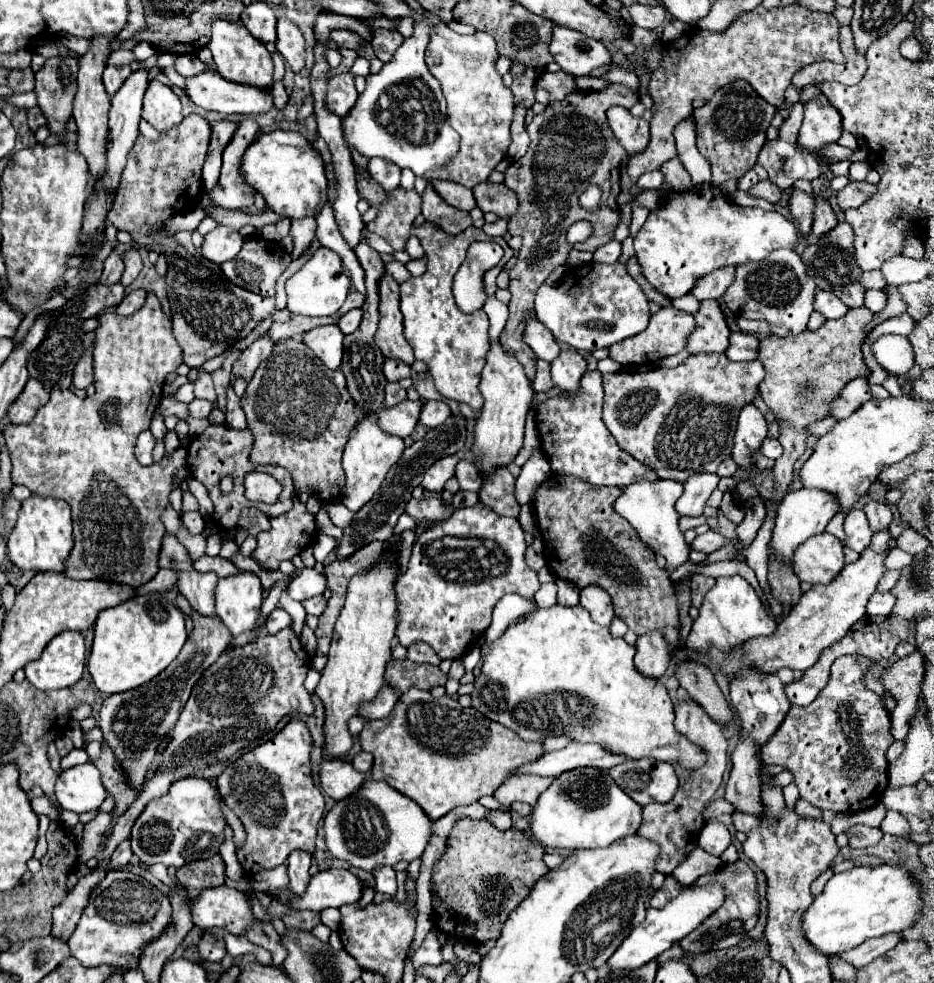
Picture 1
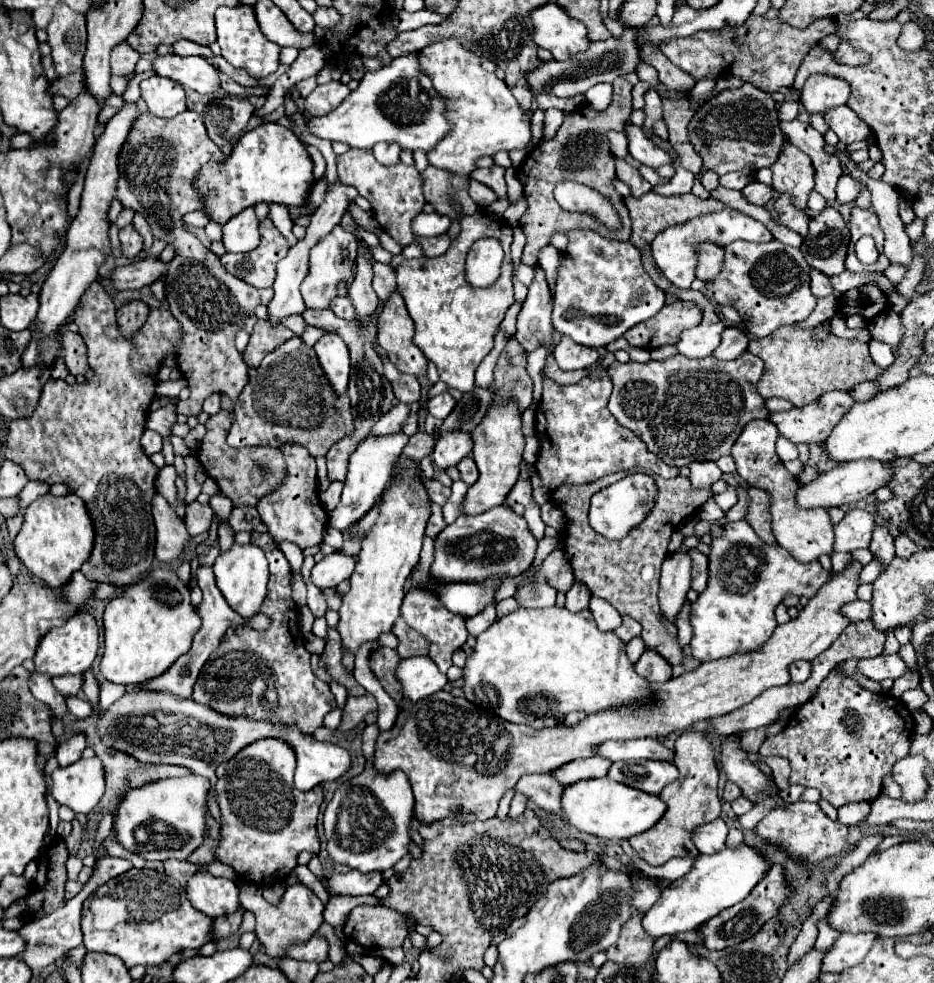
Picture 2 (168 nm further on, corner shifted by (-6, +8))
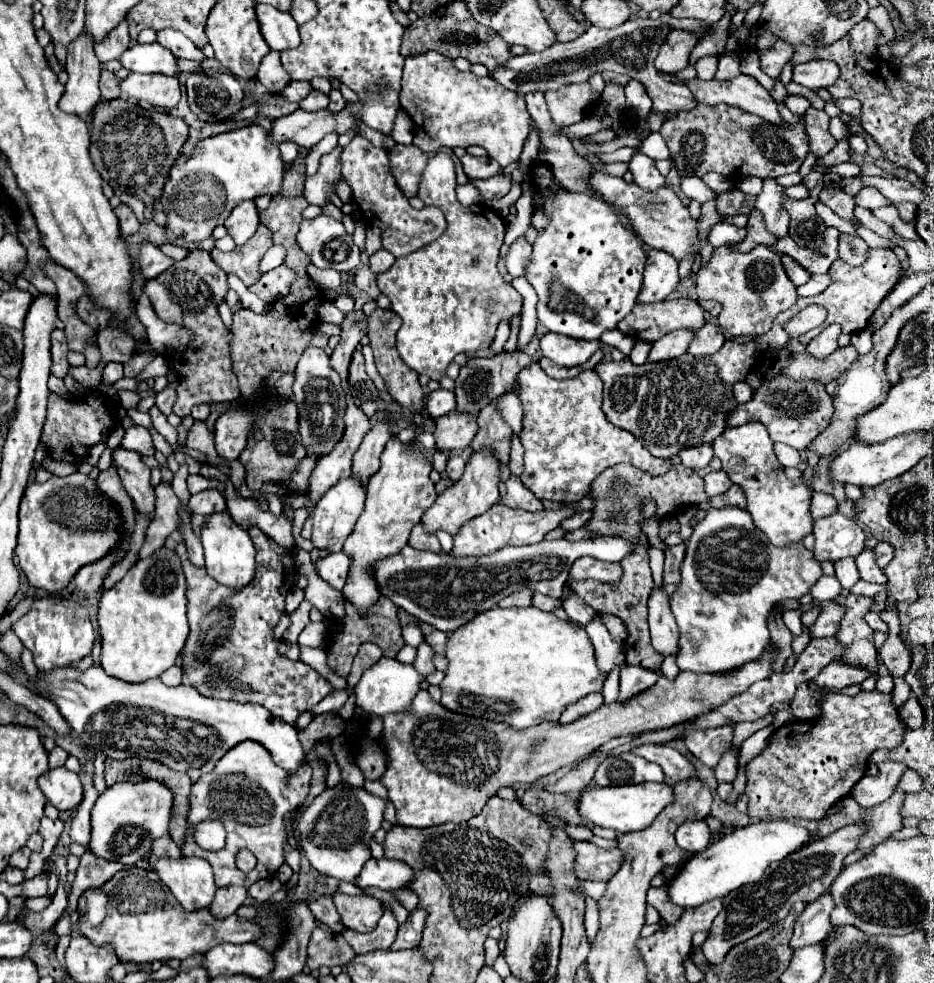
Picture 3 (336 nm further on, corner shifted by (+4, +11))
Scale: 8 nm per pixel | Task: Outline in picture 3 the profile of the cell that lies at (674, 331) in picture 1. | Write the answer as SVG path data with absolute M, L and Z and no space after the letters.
M678 298L656 304L636 304L632 312L618 324L618 330L644 342L656 342L664 334L704 326L704 310L696 300Z

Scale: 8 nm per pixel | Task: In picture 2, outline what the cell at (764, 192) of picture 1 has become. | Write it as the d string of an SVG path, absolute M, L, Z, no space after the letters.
M752 181L752 183L748 183L744 189L742 189L742 193L744 193L744 197L750 201L750 203L754 203L754 205L766 205L770 199L772 199L772 187L770 185L764 185L764 183L760 183L760 181Z

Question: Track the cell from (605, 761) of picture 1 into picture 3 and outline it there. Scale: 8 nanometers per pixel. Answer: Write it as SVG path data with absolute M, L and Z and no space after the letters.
M642 744L642 746L636 746L632 752L658 764L670 784L692 780L698 776L692 762L684 754L680 754L676 748L670 748L668 744Z

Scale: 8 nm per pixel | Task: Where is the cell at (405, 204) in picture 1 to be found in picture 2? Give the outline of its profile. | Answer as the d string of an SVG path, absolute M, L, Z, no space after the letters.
M350 149L344 155L340 155L336 159L338 163L338 177L344 185L352 185L358 189L358 193L362 197L366 197L372 203L374 209L374 217L378 219L380 227L392 235L402 247L410 245L412 241L417 241L426 257L437 257L444 254L450 247L451 240L447 234L436 237L424 238L414 235L410 229L412 219L422 211L424 207L424 193L422 193L422 177L420 171L416 167L406 167L406 165L398 165L398 167L382 167L372 151L362 151L362 149Z

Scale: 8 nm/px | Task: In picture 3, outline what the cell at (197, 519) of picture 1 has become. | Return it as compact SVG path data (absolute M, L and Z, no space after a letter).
M202 490L190 498L190 508L192 508L192 514L208 516L212 512L224 512L226 500L218 490Z

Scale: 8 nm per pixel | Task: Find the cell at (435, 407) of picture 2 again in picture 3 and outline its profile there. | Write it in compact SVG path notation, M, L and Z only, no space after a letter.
M436 390L430 392L428 400L426 400L426 410L430 412L432 418L440 418L444 414L450 414L452 410L456 410L456 396L452 390Z

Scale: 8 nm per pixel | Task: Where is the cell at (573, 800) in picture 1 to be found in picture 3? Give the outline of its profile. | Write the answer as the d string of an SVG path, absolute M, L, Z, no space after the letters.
M644 782L634 786L608 786L608 788L590 788L582 794L578 810L592 824L612 828L618 834L636 832L648 828L654 818L674 802L674 792L668 782Z

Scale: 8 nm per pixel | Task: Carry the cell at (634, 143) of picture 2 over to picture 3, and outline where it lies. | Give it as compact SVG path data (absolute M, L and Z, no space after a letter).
M634 154L630 160L630 172L634 176L634 184L638 184L646 192L654 192L664 186L666 178L656 170L654 160L644 154Z

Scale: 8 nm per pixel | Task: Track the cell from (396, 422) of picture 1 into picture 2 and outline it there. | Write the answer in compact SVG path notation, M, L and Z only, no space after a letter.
M396 403L386 415L382 415L382 419L372 427L370 433L374 433L374 435L398 433L398 431L402 431L408 415L410 415L410 405L408 403Z

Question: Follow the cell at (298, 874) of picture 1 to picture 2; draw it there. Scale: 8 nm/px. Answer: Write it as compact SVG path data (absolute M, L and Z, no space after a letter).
M238 879L238 887L240 887L240 903L246 911L252 911L256 915L256 937L264 943L266 953L274 959L286 955L286 947L294 941L308 941L314 931L322 925L322 911L324 911L324 903L316 897L316 893L312 889L308 889L302 883L294 883L292 887L286 889L286 893L282 895L278 905L268 903L262 897L262 889L250 881L240 881Z

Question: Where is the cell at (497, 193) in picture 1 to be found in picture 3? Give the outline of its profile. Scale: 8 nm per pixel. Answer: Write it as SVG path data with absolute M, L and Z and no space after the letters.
M464 154L464 156L460 158L460 162L462 162L464 172L466 172L466 176L468 176L470 180L484 180L484 178L488 178L488 176L494 176L494 174L500 170L500 166L496 164L496 160L492 160L492 158L488 158L488 156L474 158L474 156L470 156L470 154Z

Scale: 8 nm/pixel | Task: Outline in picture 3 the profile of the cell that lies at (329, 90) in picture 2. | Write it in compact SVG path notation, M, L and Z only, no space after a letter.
M312 90L302 102L300 102L300 108L302 110L324 110L328 106L328 96L318 92L318 90Z

